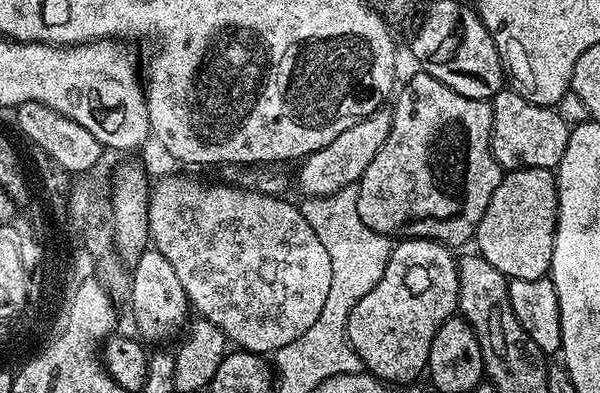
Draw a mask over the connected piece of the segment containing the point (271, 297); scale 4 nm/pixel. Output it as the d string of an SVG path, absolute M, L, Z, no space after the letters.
M169 176L158 184L156 181L149 193L149 238L152 247L159 254L163 254L167 262L171 262L171 267L175 270L175 275L187 294L190 309L198 317L217 326L226 340L247 352L272 354L287 346L287 342L295 342L295 338L299 338L299 334L303 334L303 330L307 330L315 322L315 318L319 318L319 313L323 310L323 302L327 300L327 290L331 288L331 258L327 258L327 250L323 250L323 242L319 242L315 230L311 230L300 207L296 203L288 204L285 200L287 199L280 195L268 196L248 192L222 182L204 184L201 180L188 180L185 176Z

